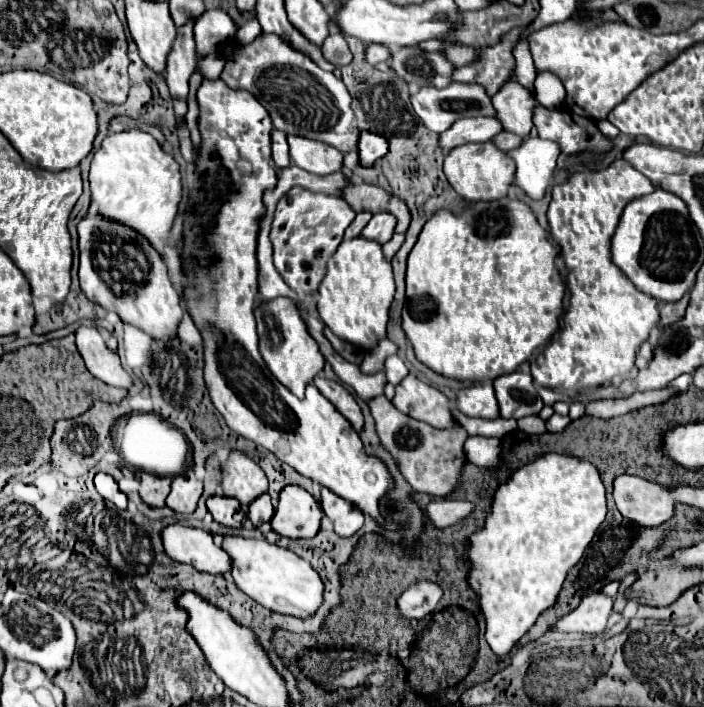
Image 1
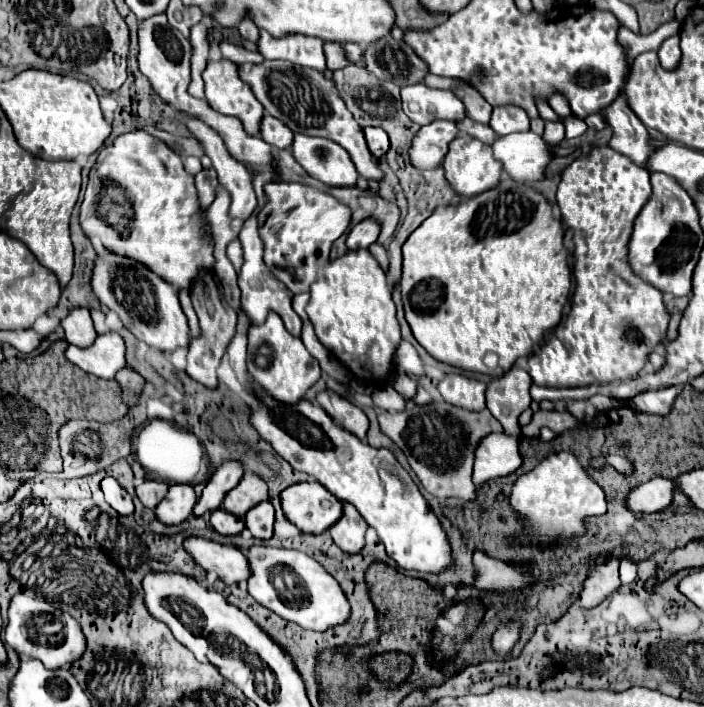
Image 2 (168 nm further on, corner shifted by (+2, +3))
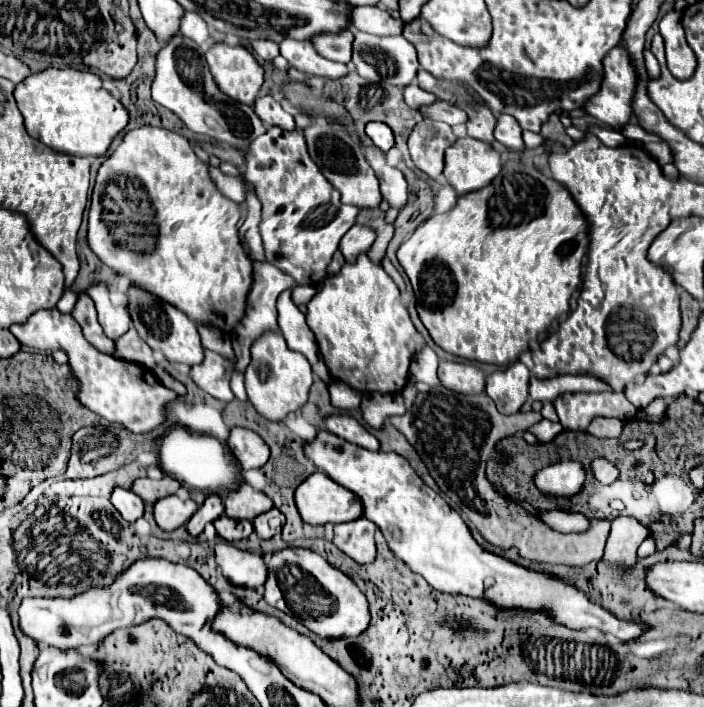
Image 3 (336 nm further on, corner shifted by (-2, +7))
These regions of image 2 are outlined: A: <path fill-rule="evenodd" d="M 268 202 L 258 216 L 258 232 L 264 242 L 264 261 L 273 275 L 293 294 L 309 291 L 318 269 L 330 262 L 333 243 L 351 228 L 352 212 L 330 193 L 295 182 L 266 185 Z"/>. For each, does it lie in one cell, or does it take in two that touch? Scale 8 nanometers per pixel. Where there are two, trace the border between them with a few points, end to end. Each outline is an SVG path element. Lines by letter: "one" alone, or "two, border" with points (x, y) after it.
A: one

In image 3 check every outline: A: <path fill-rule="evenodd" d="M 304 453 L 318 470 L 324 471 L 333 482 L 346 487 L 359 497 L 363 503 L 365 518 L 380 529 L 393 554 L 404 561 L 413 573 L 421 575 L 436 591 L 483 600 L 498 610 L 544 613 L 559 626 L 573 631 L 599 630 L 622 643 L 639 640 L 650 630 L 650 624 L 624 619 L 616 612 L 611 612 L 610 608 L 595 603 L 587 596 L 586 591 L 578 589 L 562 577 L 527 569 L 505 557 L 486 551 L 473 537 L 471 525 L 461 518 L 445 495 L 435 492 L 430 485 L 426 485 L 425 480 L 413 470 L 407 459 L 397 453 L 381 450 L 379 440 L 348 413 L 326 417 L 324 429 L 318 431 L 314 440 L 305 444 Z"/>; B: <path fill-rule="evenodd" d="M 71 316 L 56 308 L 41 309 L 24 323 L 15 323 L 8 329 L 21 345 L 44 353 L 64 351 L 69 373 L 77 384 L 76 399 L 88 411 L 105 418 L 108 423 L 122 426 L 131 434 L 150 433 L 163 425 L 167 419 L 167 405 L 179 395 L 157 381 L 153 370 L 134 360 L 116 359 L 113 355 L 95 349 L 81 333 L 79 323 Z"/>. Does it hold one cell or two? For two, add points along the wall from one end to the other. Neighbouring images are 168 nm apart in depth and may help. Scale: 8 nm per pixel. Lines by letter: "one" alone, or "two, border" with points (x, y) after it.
A: two, border (324, 429), (327, 429), (336, 436), (345, 438), (363, 449), (380, 450)
B: one

